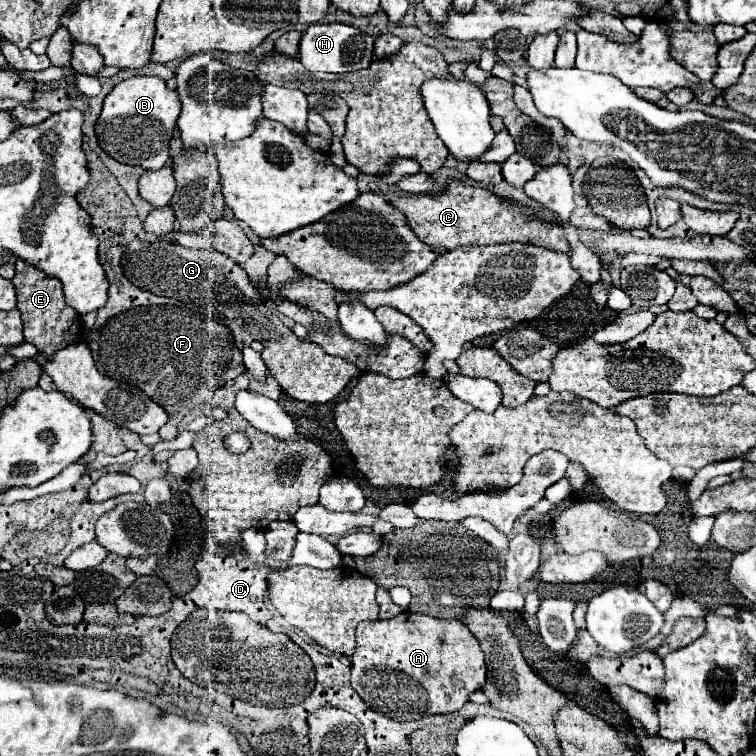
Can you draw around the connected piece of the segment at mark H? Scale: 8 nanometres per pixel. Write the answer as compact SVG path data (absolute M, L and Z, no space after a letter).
M312 24L302 40L300 40L300 62L306 66L308 72L356 72L366 68L372 62L374 54L374 38L356 30L354 26L346 24Z

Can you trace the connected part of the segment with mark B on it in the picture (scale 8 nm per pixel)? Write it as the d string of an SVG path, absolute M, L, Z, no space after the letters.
M134 76L114 86L106 96L102 114L96 122L96 136L106 154L118 162L160 170L170 160L170 140L180 114L180 98L162 78Z

